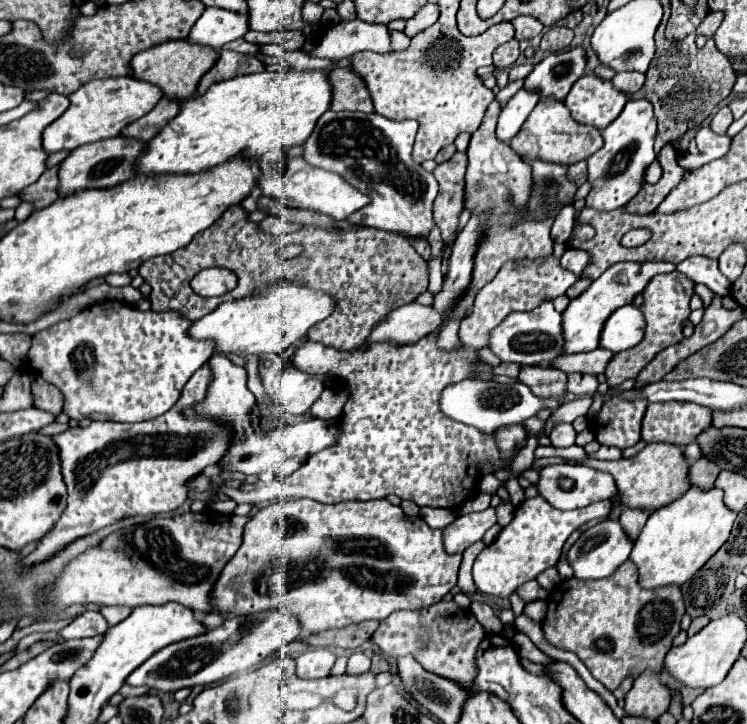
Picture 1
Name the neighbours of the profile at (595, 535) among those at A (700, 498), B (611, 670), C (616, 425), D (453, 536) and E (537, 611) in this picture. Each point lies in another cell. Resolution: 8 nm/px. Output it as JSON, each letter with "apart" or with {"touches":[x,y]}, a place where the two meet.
{"A":{"touches":[630,551]},"B":{"touches":[599,578]},"C":"apart","D":"apart","E":"apart"}

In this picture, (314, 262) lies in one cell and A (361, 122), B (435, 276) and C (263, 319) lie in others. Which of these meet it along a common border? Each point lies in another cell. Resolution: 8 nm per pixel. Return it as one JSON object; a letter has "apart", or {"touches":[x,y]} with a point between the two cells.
{"A":{"touches":[386,230]},"B":{"touches":[427,276]},"C":{"touches":[273,284]}}

